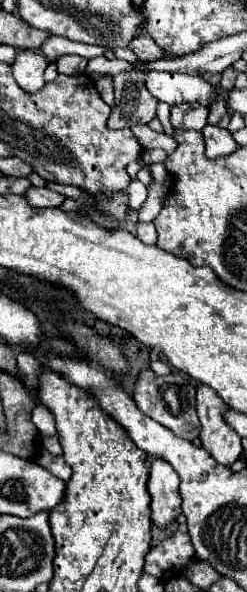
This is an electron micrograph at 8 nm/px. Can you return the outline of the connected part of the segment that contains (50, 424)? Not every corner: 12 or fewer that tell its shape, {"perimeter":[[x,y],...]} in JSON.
{"perimeter":[[41,403],[33,409],[33,423],[43,437],[55,433],[53,413]]}

